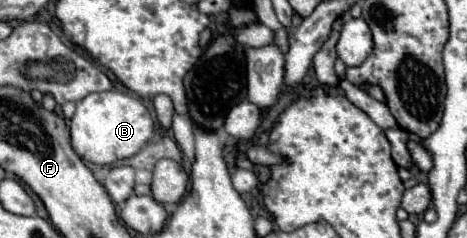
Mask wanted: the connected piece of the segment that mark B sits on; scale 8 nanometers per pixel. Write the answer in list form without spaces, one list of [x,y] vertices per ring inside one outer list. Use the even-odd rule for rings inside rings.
[[[107,90],[89,94],[81,102],[77,102],[69,130],[71,144],[83,160],[93,164],[111,164],[137,154],[151,140],[153,120],[139,98],[129,96],[121,90]]]

